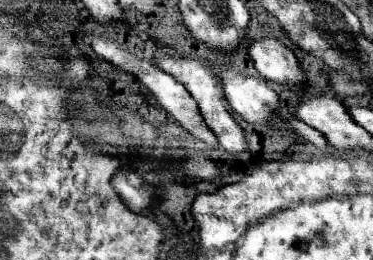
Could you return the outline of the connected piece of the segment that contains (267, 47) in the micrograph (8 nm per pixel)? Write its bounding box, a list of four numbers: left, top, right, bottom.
[247,34,303,86]

